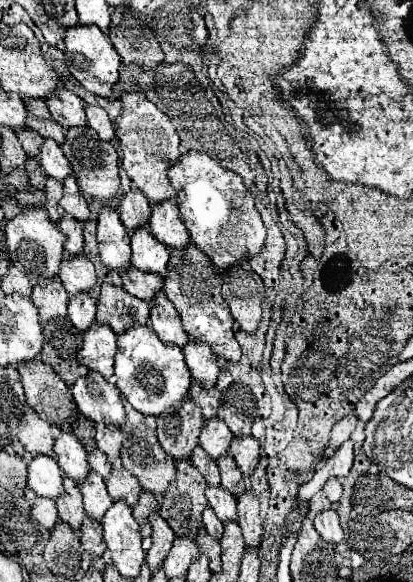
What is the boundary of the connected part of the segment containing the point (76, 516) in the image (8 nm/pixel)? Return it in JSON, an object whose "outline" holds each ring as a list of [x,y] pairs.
{"outline":[[[63,475],[63,485],[65,485],[65,493],[61,497],[55,499],[57,503],[57,513],[59,517],[69,523],[73,529],[79,529],[83,523],[83,501],[81,501],[81,493],[79,487],[73,479],[69,479],[67,475]]]}

